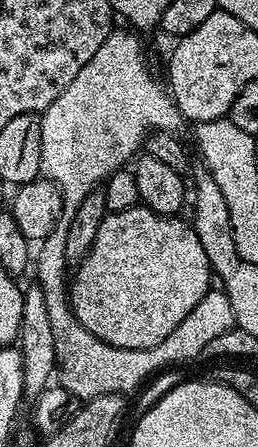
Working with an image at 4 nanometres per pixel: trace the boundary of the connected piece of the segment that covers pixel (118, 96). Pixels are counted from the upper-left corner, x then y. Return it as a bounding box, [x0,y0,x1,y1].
[34,30,200,402]

